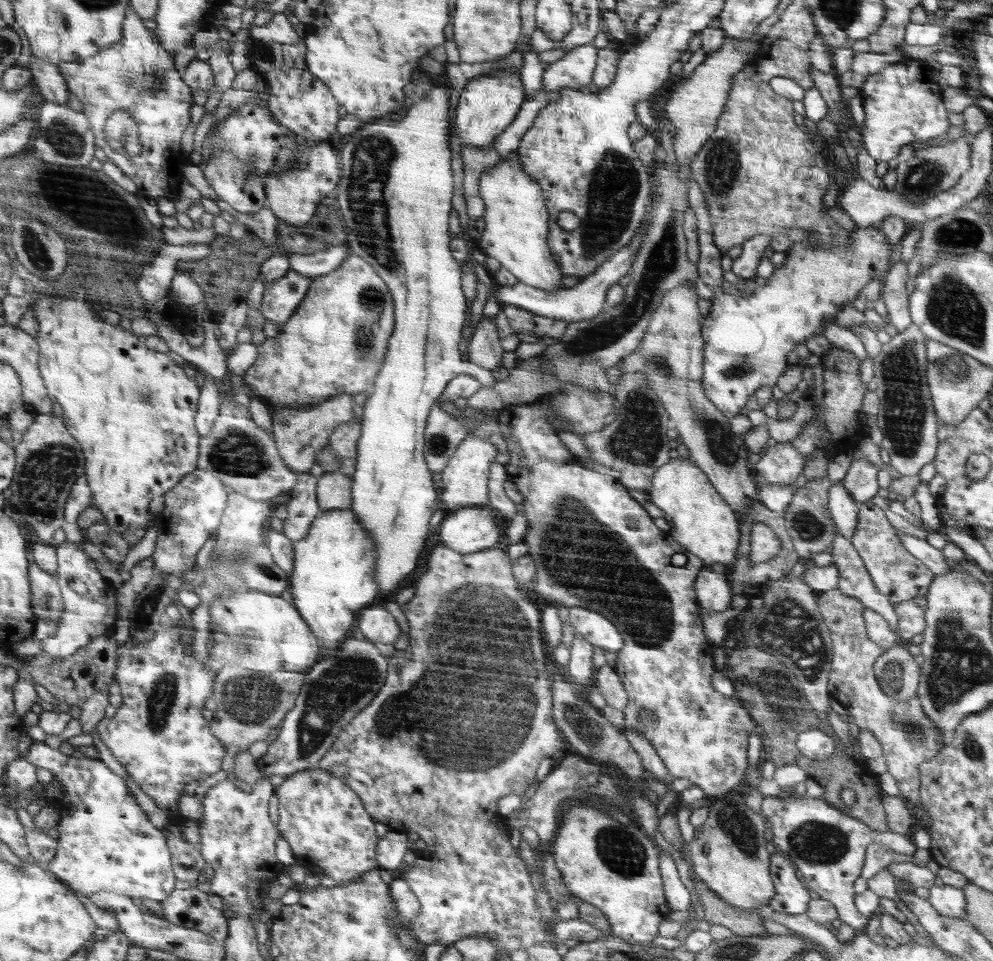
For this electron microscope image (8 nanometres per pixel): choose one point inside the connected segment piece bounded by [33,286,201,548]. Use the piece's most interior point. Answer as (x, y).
(132, 409)

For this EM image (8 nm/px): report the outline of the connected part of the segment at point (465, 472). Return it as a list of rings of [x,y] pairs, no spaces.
[[[474,435],[469,436],[458,450],[451,456],[451,460],[441,472],[442,484],[442,510],[447,514],[462,510],[462,508],[492,508],[488,505],[488,472],[490,472],[490,464],[500,456],[500,451],[490,440],[479,438]]]

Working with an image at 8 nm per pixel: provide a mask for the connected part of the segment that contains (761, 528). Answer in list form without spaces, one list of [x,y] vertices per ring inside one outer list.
[[[756,521],[752,523],[752,527],[750,528],[751,550],[750,555],[748,555],[748,560],[751,563],[770,561],[774,556],[780,554],[782,545],[780,545],[780,538],[776,537],[774,530]]]

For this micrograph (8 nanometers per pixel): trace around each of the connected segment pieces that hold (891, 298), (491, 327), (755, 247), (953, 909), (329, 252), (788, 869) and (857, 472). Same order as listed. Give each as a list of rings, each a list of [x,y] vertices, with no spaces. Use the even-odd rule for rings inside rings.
[[[901,258],[893,263],[892,268],[882,280],[881,298],[888,310],[890,324],[899,332],[912,324],[909,313],[909,296],[911,279],[909,278],[908,265]]]
[[[482,318],[469,340],[469,361],[492,371],[502,365],[503,352],[494,321]]]
[[[756,235],[748,239],[741,245],[742,253],[733,260],[732,272],[743,279],[755,278],[761,257],[771,243],[771,239],[768,235]]]
[[[936,884],[930,890],[928,900],[946,918],[965,920],[967,916],[966,893],[948,884]]]
[[[344,245],[328,247],[326,250],[308,253],[289,253],[290,270],[302,274],[302,277],[318,277],[336,270],[336,267],[350,254]]]
[[[774,852],[771,856],[771,873],[774,877],[774,898],[768,901],[776,912],[786,914],[802,914],[809,907],[810,894],[796,876],[796,868],[792,860],[788,862],[783,852]]]
[[[854,458],[846,477],[844,477],[844,488],[859,504],[867,502],[877,494],[880,488],[877,484],[879,471],[880,468],[869,460]]]

